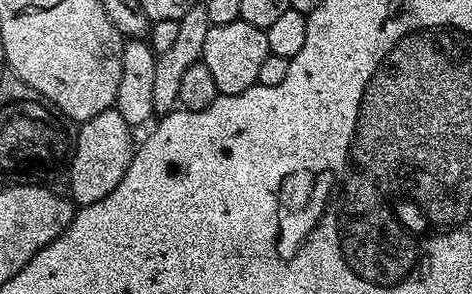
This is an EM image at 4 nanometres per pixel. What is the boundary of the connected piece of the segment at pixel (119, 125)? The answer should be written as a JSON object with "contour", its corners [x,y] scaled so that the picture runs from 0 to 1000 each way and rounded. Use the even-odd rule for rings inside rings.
{"contour":[[[244,371],[210,384],[180,418],[169,422],[155,490],[155,537],[148,541],[142,571],[148,650],[144,650],[144,660],[157,694],[182,704],[201,684],[218,684],[218,670],[227,670],[227,656],[235,656],[235,643],[244,643],[244,629],[252,629],[252,616],[261,616],[261,588],[269,588],[269,561],[278,561],[282,544],[286,510],[282,459],[286,459],[284,435],[273,432],[269,412],[261,412],[261,398],[252,398],[252,384]]]}

